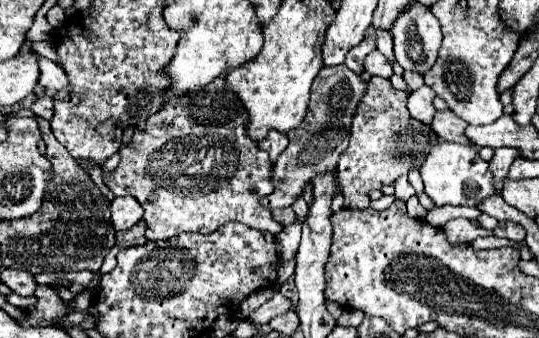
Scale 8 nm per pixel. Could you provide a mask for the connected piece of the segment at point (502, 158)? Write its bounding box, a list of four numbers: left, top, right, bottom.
[490,148,520,190]

